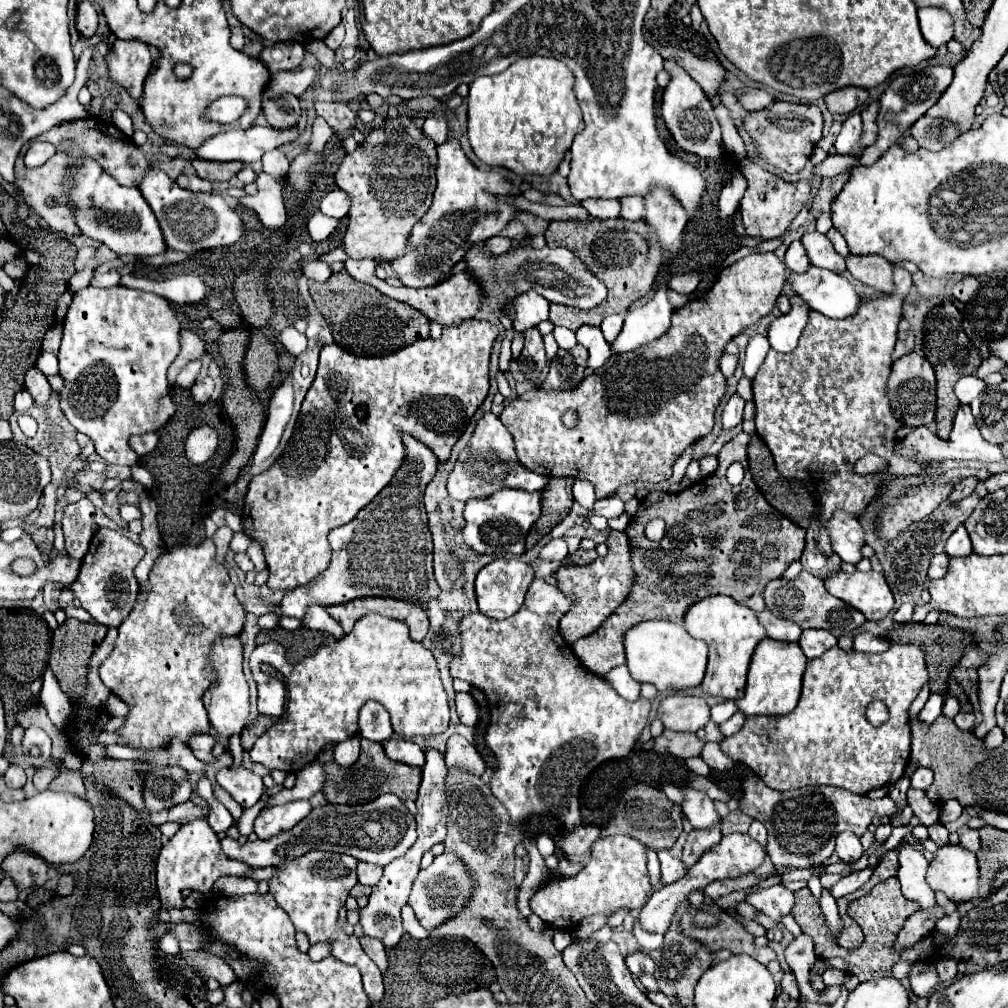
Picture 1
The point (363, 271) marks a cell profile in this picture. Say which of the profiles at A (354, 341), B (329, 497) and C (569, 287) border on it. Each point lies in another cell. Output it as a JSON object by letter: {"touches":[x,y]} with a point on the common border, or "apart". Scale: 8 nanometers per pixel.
{"A":{"touches":[387,295]},"B":{"touches":[459,323]},"C":{"touches":[477,280]}}

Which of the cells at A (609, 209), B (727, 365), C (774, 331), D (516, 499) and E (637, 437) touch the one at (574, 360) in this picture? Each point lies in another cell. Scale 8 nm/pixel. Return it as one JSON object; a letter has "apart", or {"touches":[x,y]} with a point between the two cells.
{"A":"apart","B":"apart","C":"apart","D":"apart","E":{"touches":[567,389]}}

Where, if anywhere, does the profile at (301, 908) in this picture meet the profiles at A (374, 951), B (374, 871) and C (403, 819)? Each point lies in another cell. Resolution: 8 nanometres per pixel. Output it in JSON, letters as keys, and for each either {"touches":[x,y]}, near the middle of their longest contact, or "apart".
{"A":{"touches":[369,957]},"B":{"touches":[355,872]},"C":{"touches":[321,850]}}

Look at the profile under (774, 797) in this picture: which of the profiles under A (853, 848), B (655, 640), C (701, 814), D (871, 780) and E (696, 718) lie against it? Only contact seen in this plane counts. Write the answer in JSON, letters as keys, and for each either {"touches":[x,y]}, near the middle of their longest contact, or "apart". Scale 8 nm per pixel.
{"A":{"touches":[843,831]},"B":"apart","C":"apart","D":{"touches":[805,786]},"E":"apart"}

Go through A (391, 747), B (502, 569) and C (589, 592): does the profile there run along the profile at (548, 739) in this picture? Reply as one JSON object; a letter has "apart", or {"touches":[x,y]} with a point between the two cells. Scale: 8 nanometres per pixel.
{"A":"apart","B":{"touches":[515,611]},"C":{"touches":[564,614]}}

